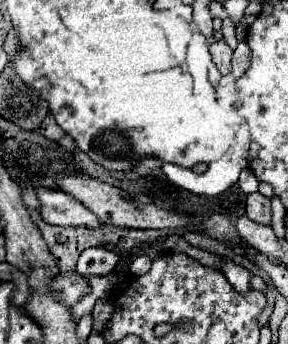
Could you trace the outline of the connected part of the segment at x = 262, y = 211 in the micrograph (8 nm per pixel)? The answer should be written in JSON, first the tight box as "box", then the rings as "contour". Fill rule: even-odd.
{"box":[247,193,271,225],"contour":[[[249,193],[247,195],[247,217],[255,223],[261,223],[261,225],[269,225],[271,223],[271,205],[269,205],[269,199],[263,197],[261,193]]]}

